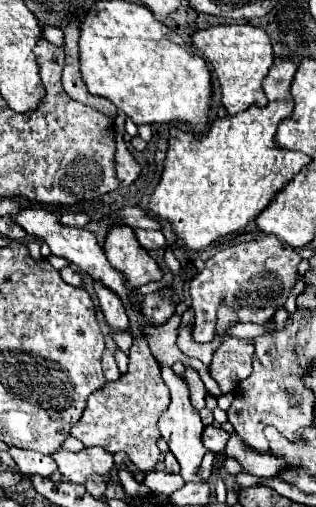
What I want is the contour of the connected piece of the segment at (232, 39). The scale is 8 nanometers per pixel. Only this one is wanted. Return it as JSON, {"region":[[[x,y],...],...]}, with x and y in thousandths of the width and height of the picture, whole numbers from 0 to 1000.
{"region":[[[728,47],[728,51],[665,51],[652,59],[620,59],[608,67],[608,87],[665,122],[690,150],[703,178],[703,209],[722,225],[753,225],[804,209],[835,209],[848,197],[829,178],[829,158],[848,146],[867,107],[842,59],[791,47]]]}

